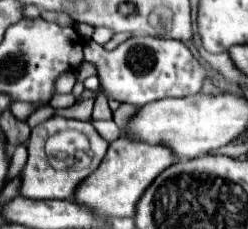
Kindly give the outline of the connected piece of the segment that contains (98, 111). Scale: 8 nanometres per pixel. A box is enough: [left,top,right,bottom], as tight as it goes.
[91,94,113,120]

